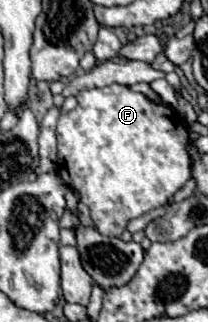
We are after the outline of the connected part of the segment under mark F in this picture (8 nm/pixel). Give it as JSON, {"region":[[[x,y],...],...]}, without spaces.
{"region":[[[113,83],[85,89],[77,93],[77,107],[61,115],[57,123],[57,173],[89,207],[97,231],[107,237],[119,237],[127,221],[167,203],[191,177],[191,157],[185,151],[189,145],[187,133],[187,123],[173,109],[153,103],[125,85]]]}

